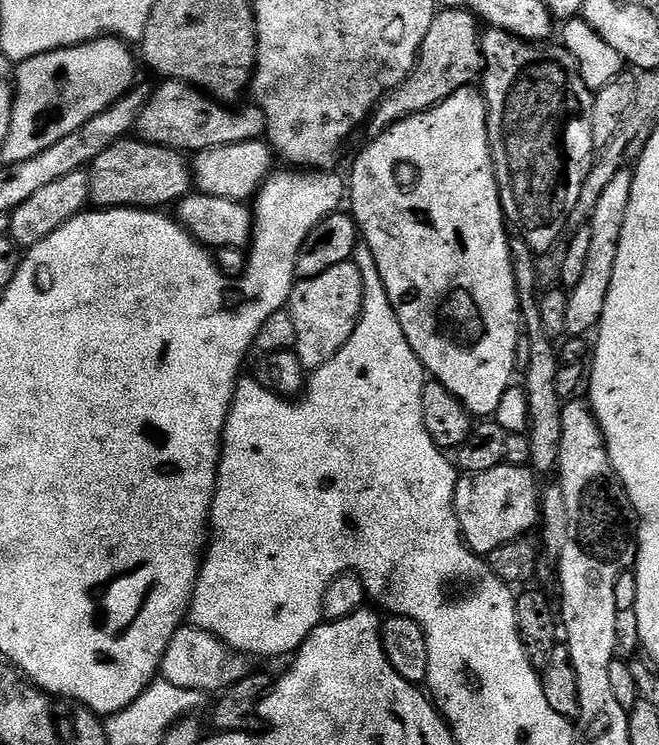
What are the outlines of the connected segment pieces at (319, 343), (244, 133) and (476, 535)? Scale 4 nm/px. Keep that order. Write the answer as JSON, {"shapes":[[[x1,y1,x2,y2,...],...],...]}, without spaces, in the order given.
{"shapes":[[[356,262,330,266,326,274,318,274,318,278,309,280,297,279,292,286,292,294,288,297,286,310,294,318,294,334,296,335,296,355,306,370,321,368,354,334,356,322,364,309,364,273]],[[165,79,159,83,156,89,151,89,134,129,135,135,148,144,173,148,181,154,195,154,218,146,259,140,265,135,264,115,259,106,236,108,231,112,227,103,201,92,192,84]],[[507,463,499,464,494,470,486,470,482,474,461,475,456,482,454,506,464,541,477,554,487,554,498,550,498,546,506,546,511,540,519,540,529,535,532,527,537,527,541,519,540,498,541,485,536,485,537,473,531,467,520,467]]]}

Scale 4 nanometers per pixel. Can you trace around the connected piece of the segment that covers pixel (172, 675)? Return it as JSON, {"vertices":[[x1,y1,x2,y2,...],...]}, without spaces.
{"vertices":[[181,626,170,638,166,654,162,654,159,675,170,688,179,688,181,692,219,693,221,689,237,684,242,677,249,675,249,661,239,652,232,651,223,640,201,628]]}

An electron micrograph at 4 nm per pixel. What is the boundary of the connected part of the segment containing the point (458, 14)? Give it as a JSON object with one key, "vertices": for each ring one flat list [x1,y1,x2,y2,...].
{"vertices":[[463,8,437,11,430,31,420,47,416,69,406,77,403,84,396,87,396,91,389,92,376,105,370,117,370,124,373,124,376,130,389,128,391,124,397,124,399,120,413,116,416,112,425,112,427,108,442,103,458,90,469,87,475,81,472,79,475,76,477,79,484,70,484,55,480,49,481,35,481,25,471,12,465,12]]}

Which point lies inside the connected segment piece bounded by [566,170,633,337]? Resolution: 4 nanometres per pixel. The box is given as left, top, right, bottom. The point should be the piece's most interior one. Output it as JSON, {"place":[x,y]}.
{"place":[585,302]}

